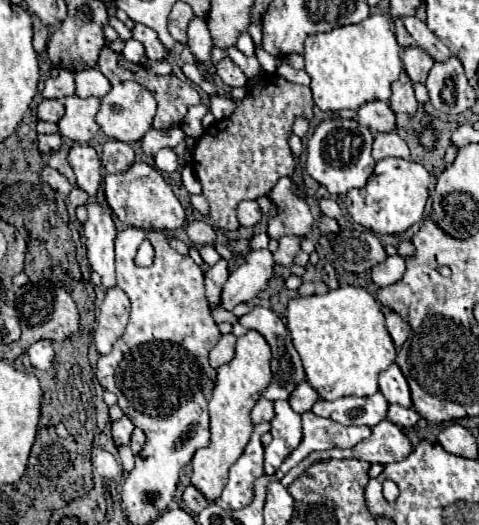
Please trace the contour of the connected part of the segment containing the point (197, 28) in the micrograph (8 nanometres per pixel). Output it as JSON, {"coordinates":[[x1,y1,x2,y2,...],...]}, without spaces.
{"coordinates":[[193,17,189,21,189,27,187,27,187,35,189,35,189,49,191,53,195,55,197,59,197,65,201,69,201,73,211,79,211,73,207,71,207,65,209,65,209,57,211,57,211,49,213,49,213,39,211,39,211,33,207,29,207,21,203,17]]}

